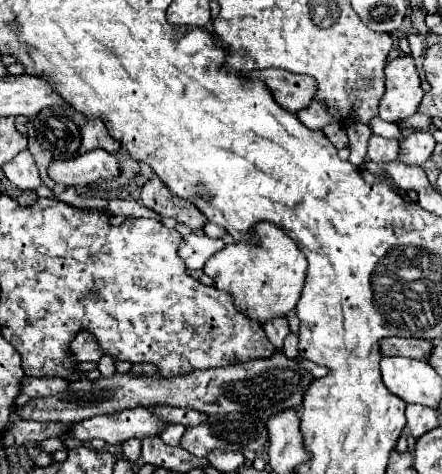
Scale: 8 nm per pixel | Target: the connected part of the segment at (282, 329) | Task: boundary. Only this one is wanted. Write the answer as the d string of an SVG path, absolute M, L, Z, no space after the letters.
M274 317L274 321L266 321L266 323L264 323L264 331L266 331L268 339L272 341L272 345L274 345L276 349L282 349L282 341L284 341L284 337L290 333L288 319L286 319L286 317Z

